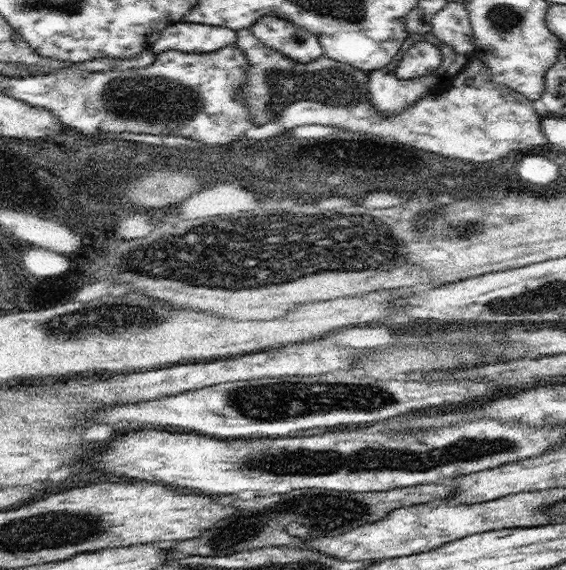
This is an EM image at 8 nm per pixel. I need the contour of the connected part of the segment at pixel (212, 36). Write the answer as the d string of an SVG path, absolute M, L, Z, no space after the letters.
M197 22L169 24L160 38L151 43L153 56L165 50L179 50L185 53L213 53L221 48L234 45L237 31L225 26L210 26Z

